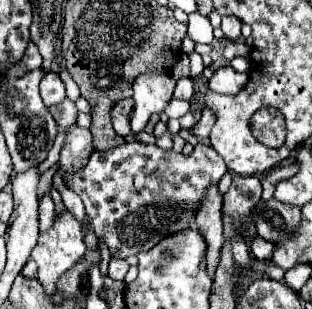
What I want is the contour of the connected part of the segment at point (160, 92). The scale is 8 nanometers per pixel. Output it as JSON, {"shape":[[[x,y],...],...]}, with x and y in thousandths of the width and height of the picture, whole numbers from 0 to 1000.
{"shape":[[[449,239],[429,259],[429,369],[417,388],[423,427],[442,434],[462,421],[487,369],[513,369],[545,330],[564,259],[545,239]]]}

